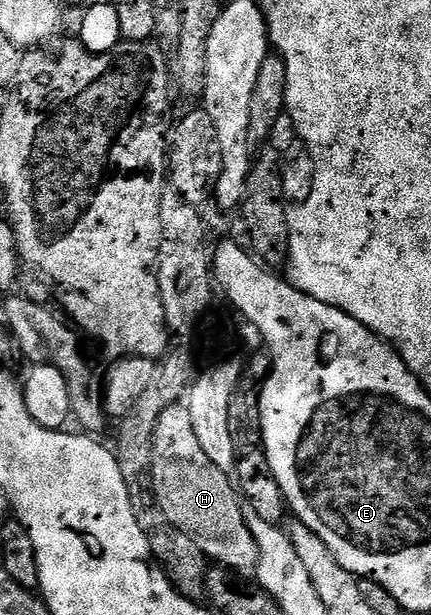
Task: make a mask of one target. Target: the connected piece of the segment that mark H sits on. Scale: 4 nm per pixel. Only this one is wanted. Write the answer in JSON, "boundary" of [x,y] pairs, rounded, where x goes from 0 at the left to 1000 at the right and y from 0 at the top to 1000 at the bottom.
{"boundary":[[[415,655],[390,662],[362,688],[348,772],[357,813],[367,826],[376,829],[376,836],[434,876],[450,881],[452,889],[480,909],[536,928],[571,928],[561,925],[580,928],[592,924],[599,914],[599,889],[575,860],[575,850],[568,849],[564,810],[529,771],[510,766],[510,761],[501,759],[480,740],[473,740],[473,732],[464,727],[462,715],[455,714],[452,696],[445,694],[445,675],[439,673],[429,657]]]}

